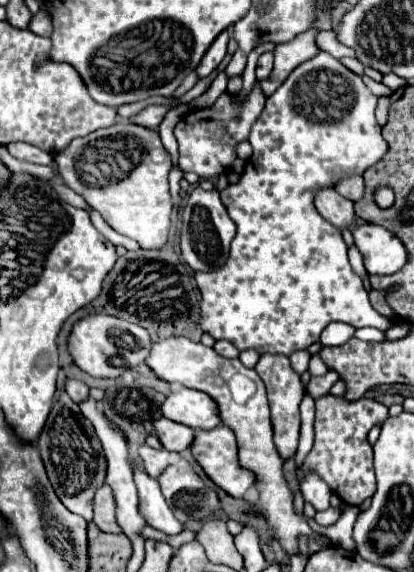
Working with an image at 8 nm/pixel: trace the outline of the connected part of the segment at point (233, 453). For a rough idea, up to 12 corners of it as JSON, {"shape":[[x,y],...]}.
{"shape":[[228,426],[198,430],[192,452],[206,474],[242,498],[256,482],[238,462]]}

